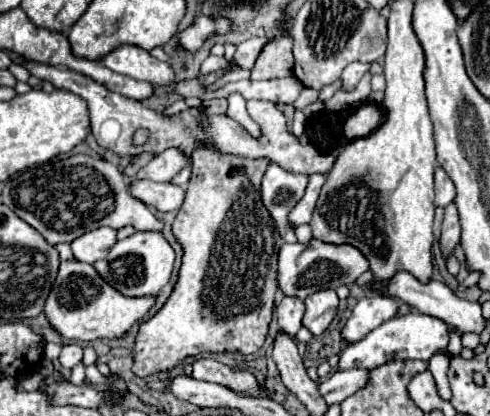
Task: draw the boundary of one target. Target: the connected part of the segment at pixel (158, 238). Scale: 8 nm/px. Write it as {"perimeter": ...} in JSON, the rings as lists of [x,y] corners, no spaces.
{"perimeter":[[[137,231],[135,235],[117,241],[115,247],[109,251],[109,255],[105,259],[95,261],[93,267],[121,295],[149,297],[159,293],[159,289],[169,281],[173,271],[173,259],[175,259],[175,253],[159,231],[145,231],[145,233]]]}

